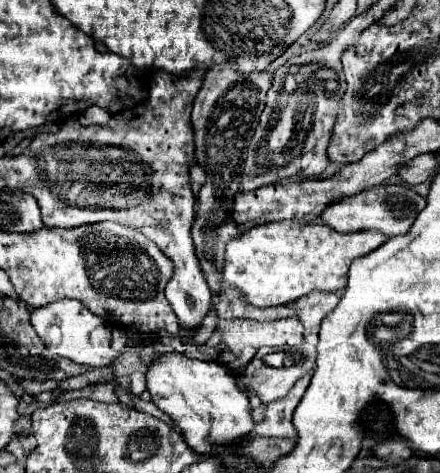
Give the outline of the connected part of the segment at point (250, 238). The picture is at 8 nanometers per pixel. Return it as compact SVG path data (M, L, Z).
M268 222L252 226L228 242L222 278L230 288L242 290L246 300L256 308L286 306L314 290L336 292L346 288L350 262L370 254L386 240L380 230L342 234L326 224Z

